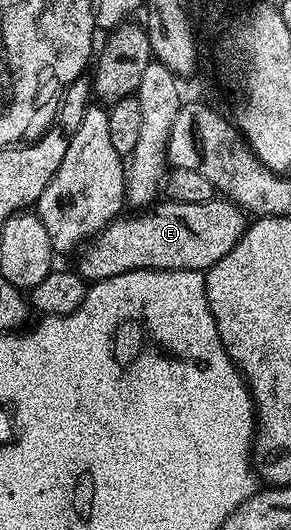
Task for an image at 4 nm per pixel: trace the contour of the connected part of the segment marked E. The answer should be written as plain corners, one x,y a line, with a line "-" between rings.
215,199
204,203
179,203
169,200
168,205
157,204
149,211
142,211
139,217
119,216
102,230
90,238
88,244
81,250
77,272
86,278
87,282
103,281
109,277
119,277
122,273
134,273
139,269
196,269
205,271
211,269
246,233
248,217
239,206
229,199

